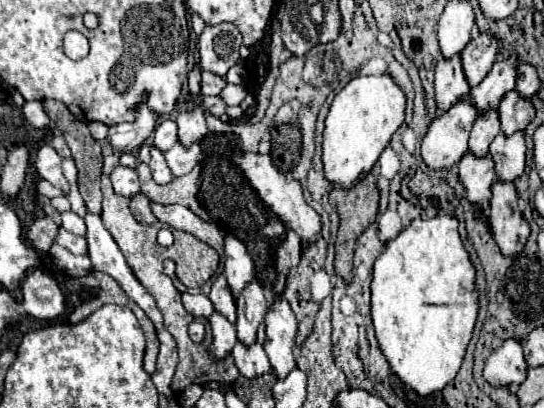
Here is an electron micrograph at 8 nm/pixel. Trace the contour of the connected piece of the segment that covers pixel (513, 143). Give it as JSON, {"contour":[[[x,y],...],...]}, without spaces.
{"contour":[[[499,133],[489,147],[489,155],[495,163],[495,175],[499,181],[515,181],[525,171],[525,139],[523,133],[505,137]]]}

